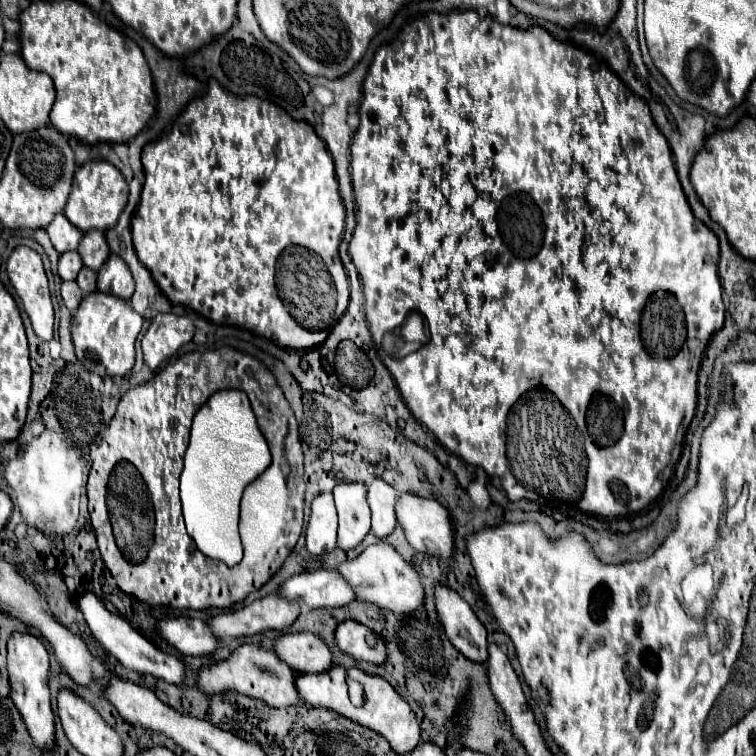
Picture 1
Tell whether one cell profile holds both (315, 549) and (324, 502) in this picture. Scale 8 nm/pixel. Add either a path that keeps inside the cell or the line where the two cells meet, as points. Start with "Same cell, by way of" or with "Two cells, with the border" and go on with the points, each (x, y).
Same cell, by way of (316, 548)

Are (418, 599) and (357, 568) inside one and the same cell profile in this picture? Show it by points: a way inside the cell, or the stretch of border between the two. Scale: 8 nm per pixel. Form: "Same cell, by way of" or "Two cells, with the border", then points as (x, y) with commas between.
Same cell, by way of (411, 599)

